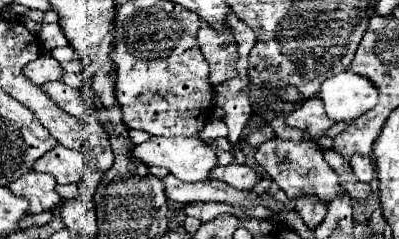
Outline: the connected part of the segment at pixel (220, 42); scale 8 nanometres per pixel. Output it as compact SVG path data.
M203 24L199 28L197 42L211 66L211 74L209 74L211 84L221 84L237 76L235 70L237 44L231 34L217 34L213 28L209 28L209 24Z

